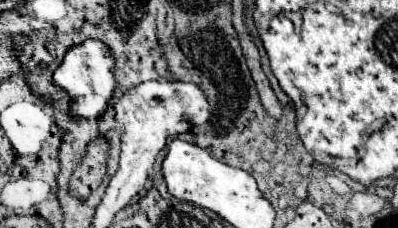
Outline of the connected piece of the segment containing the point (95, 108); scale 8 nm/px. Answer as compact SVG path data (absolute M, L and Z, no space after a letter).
M88 39L82 45L74 45L72 49L68 49L62 65L54 71L52 79L56 85L66 89L68 95L72 97L74 117L82 117L82 119L98 117L106 109L106 103L112 97L112 91L116 85L114 83L114 57L110 49L106 49L106 45L102 45L100 41Z

